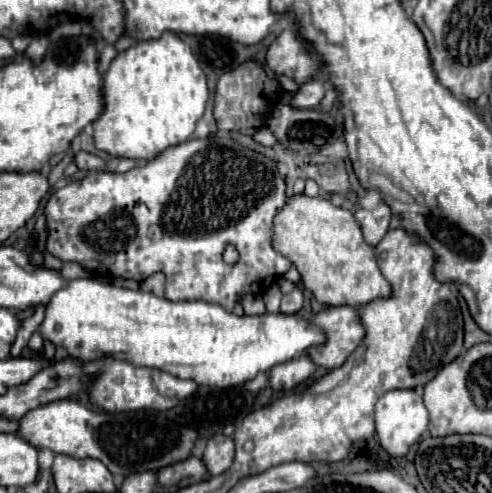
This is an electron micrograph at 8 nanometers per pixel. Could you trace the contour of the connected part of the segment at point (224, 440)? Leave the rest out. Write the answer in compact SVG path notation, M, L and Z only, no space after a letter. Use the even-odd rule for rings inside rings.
M213 436L211 440L207 440L207 448L203 454L203 464L209 470L211 476L219 476L223 474L235 458L235 444L233 438L227 436Z

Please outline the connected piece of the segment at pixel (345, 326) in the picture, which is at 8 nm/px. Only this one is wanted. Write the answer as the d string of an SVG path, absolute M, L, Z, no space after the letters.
M351 306L327 308L315 314L313 322L323 328L327 342L323 346L311 348L309 356L317 366L329 370L339 368L365 336L365 326L361 324L359 312Z

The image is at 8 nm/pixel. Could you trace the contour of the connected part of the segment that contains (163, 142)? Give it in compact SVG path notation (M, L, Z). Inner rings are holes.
M173 32L121 52L103 76L105 110L93 122L95 146L113 158L153 160L165 148L189 140L209 98L205 74L191 48Z

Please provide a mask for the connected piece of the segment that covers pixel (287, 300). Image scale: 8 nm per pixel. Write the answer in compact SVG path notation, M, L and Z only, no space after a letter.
M295 288L291 294L285 294L283 296L283 302L281 302L281 312L285 314L295 314L303 308L303 302L305 302L305 296L303 296L303 290L301 288Z

